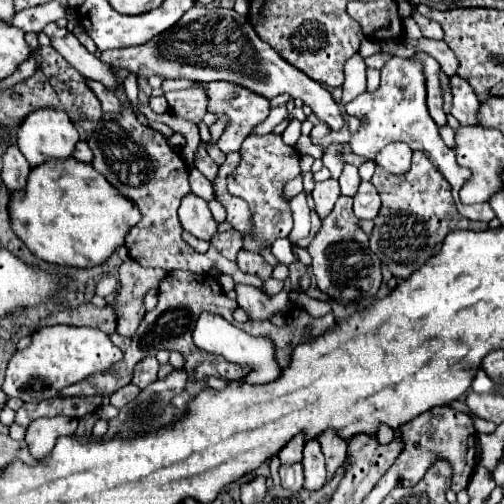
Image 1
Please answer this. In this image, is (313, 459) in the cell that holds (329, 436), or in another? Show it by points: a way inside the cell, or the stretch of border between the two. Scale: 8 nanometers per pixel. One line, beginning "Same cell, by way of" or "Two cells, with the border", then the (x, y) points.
Two cells, with the border (318, 440), (320, 442), (322, 453), (325, 457), (325, 466), (327, 473), (327, 479), (325, 484)

